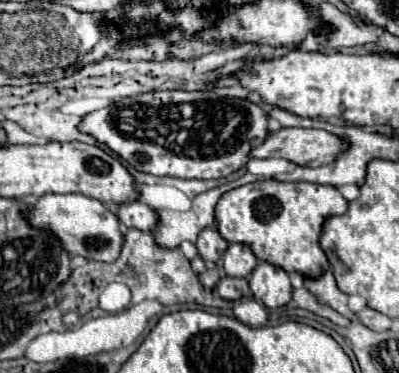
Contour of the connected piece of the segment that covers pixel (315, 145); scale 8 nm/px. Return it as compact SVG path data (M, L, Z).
M279 129L271 133L249 155L267 159L287 159L295 165L319 167L331 163L345 149L345 141L321 129Z

